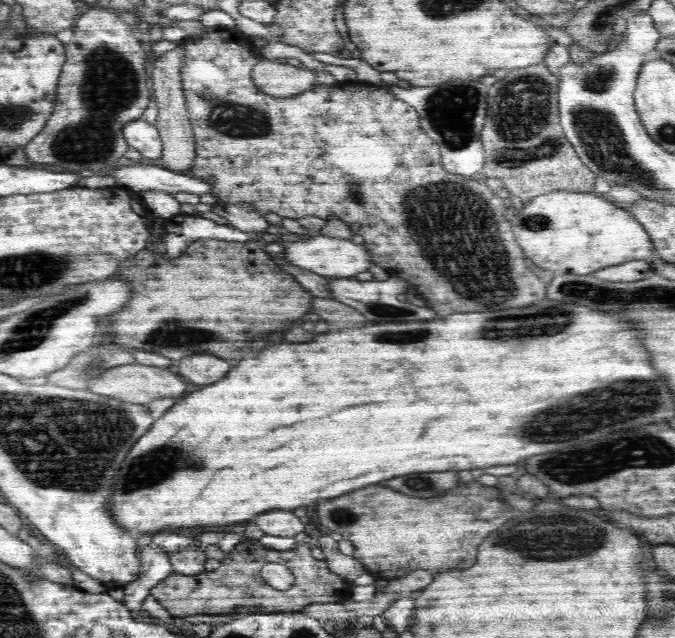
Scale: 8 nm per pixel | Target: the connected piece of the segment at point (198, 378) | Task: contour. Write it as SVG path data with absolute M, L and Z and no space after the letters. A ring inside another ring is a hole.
M192 354L190 358L181 358L177 368L188 382L204 386L224 378L230 370L230 364L210 354Z

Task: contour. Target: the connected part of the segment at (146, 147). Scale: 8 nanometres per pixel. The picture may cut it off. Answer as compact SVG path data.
M144 118L129 122L122 128L122 134L129 146L138 150L143 161L160 158L163 153L163 142L155 125L148 123Z

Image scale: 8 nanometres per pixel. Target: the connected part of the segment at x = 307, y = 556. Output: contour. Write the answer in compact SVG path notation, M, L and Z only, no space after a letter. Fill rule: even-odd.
M244 540L236 544L229 555L221 560L220 567L194 576L172 573L151 590L152 596L168 610L172 617L186 618L195 614L223 615L240 607L254 607L258 613L298 611L312 603L345 601L350 598L353 586L340 575L330 571L325 560L312 557L306 543L290 550L278 551ZM269 562L284 564L294 574L295 583L288 590L277 590L260 577L260 570Z

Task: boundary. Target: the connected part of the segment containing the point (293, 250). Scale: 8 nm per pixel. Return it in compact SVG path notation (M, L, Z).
M318 234L307 240L287 243L284 247L285 253L282 256L286 256L286 260L290 264L327 278L354 277L356 273L368 271L370 264L374 262L374 260L370 259L365 244L355 244L351 238L350 240L347 238L344 240L343 238L328 238Z

